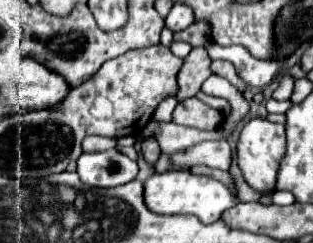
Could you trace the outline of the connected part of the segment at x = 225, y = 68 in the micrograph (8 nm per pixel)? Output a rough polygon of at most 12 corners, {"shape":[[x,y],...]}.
{"shape":[[213,61],[211,71],[229,79],[239,91],[245,83],[237,77],[235,67],[229,61]]}

